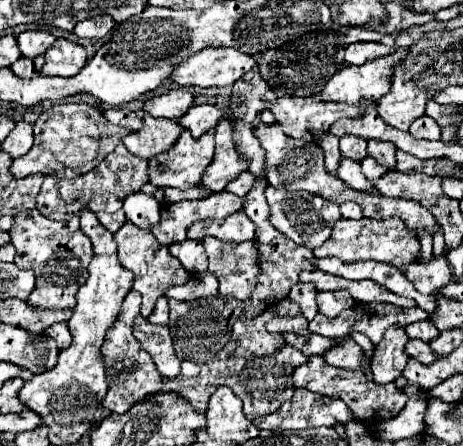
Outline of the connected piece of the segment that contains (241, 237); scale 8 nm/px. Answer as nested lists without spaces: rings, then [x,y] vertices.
[[[236,211],[230,217],[224,217],[220,221],[198,221],[190,227],[188,239],[202,241],[206,235],[218,237],[222,241],[246,241],[254,239],[256,225],[250,221],[250,217],[244,211]]]

